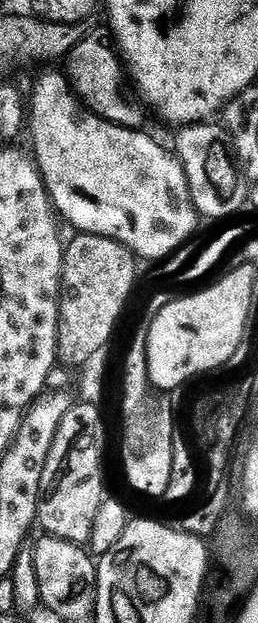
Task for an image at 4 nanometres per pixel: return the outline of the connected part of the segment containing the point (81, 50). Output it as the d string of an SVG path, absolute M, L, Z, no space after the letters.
M88 32L85 38L74 46L72 52L66 57L66 62L68 61L66 76L85 108L110 123L136 129L136 113L128 113L128 103L124 98L126 73L109 34L104 33Z

